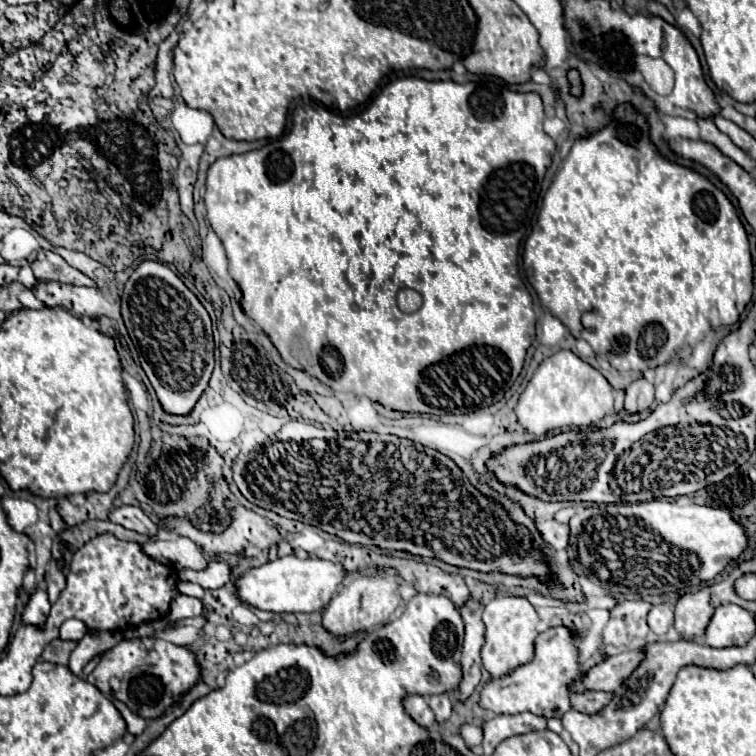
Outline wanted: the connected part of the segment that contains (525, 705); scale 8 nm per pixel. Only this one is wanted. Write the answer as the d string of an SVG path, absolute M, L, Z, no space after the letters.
M555 626L541 632L535 640L535 658L529 664L513 670L509 676L489 680L481 690L481 706L495 714L531 712L543 718L561 718L571 709L570 692L579 674L579 648L575 646L577 634L571 628Z

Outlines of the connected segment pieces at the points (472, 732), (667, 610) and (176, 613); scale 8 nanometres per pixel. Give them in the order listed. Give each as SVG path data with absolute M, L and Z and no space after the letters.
M463 726L461 736L469 748L475 748L481 744L481 726Z
M659 604L649 610L647 624L655 634L665 634L673 626L673 606L671 604Z
M177 594L177 596L171 600L167 618L173 620L173 622L179 622L179 620L185 620L185 618L191 618L191 616L199 616L199 614L203 614L201 600L191 598L191 596L181 596L181 594Z

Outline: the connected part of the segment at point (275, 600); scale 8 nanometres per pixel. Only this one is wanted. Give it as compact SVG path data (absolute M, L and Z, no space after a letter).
M297 556L277 558L267 562L259 568L251 568L237 580L239 596L259 610L271 612L319 612L325 610L331 602L333 594L347 578L347 572L341 564L321 560L321 558L307 558L299 560Z

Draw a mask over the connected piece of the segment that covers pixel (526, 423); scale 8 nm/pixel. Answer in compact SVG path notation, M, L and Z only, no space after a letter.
M559 350L545 358L523 390L515 412L519 424L537 438L561 428L585 428L597 424L613 410L613 388L593 366L583 362L571 350Z

